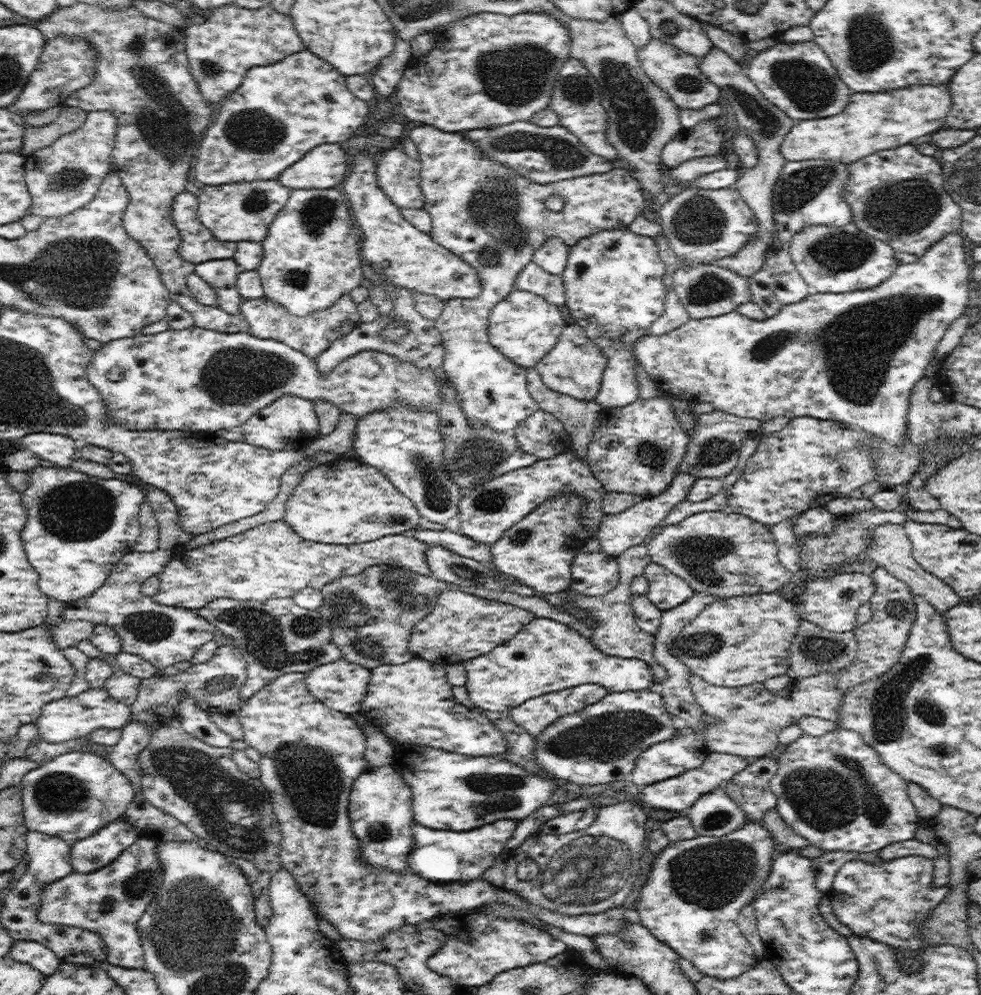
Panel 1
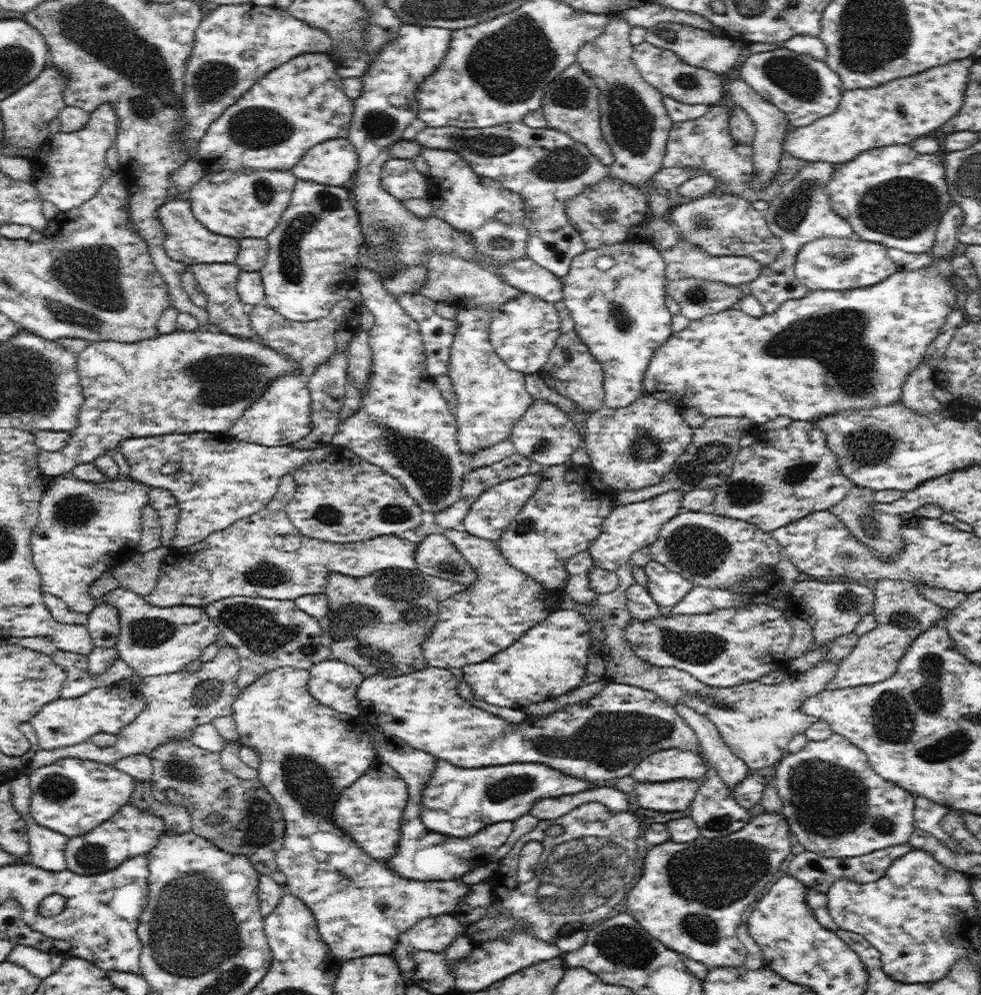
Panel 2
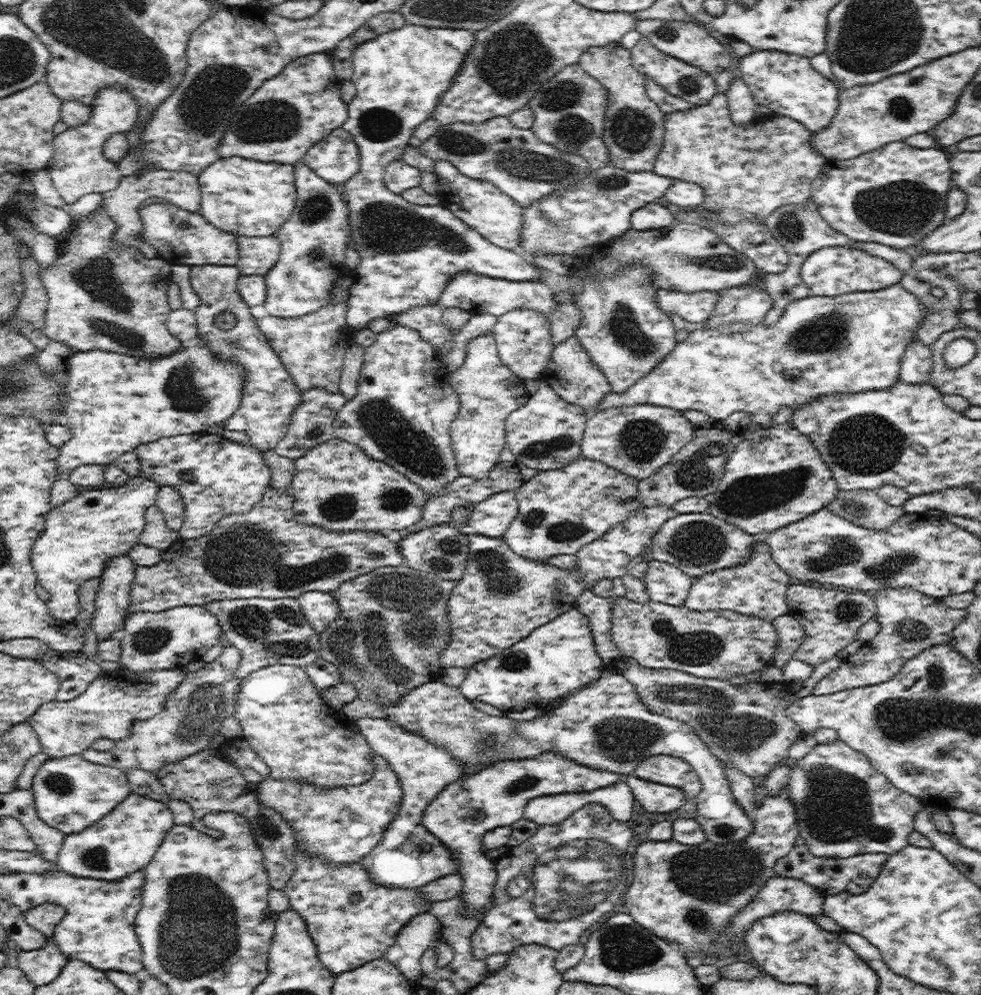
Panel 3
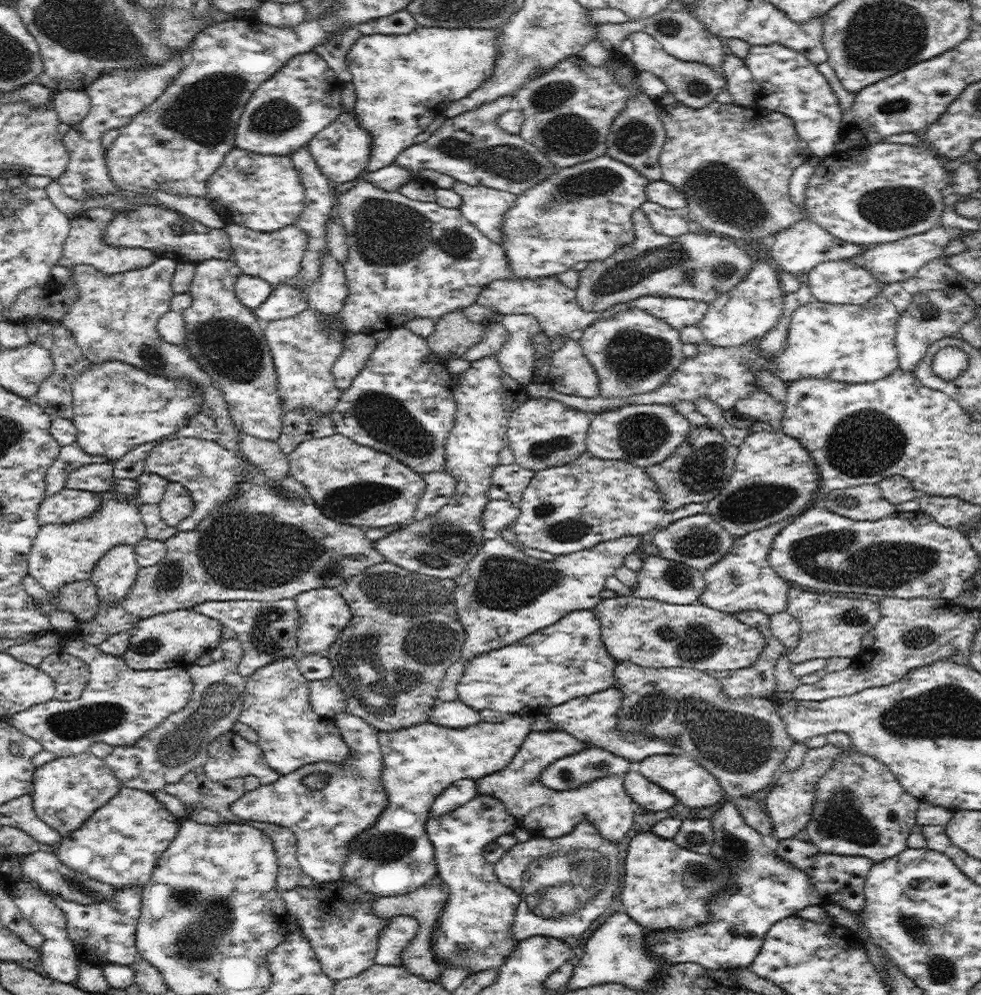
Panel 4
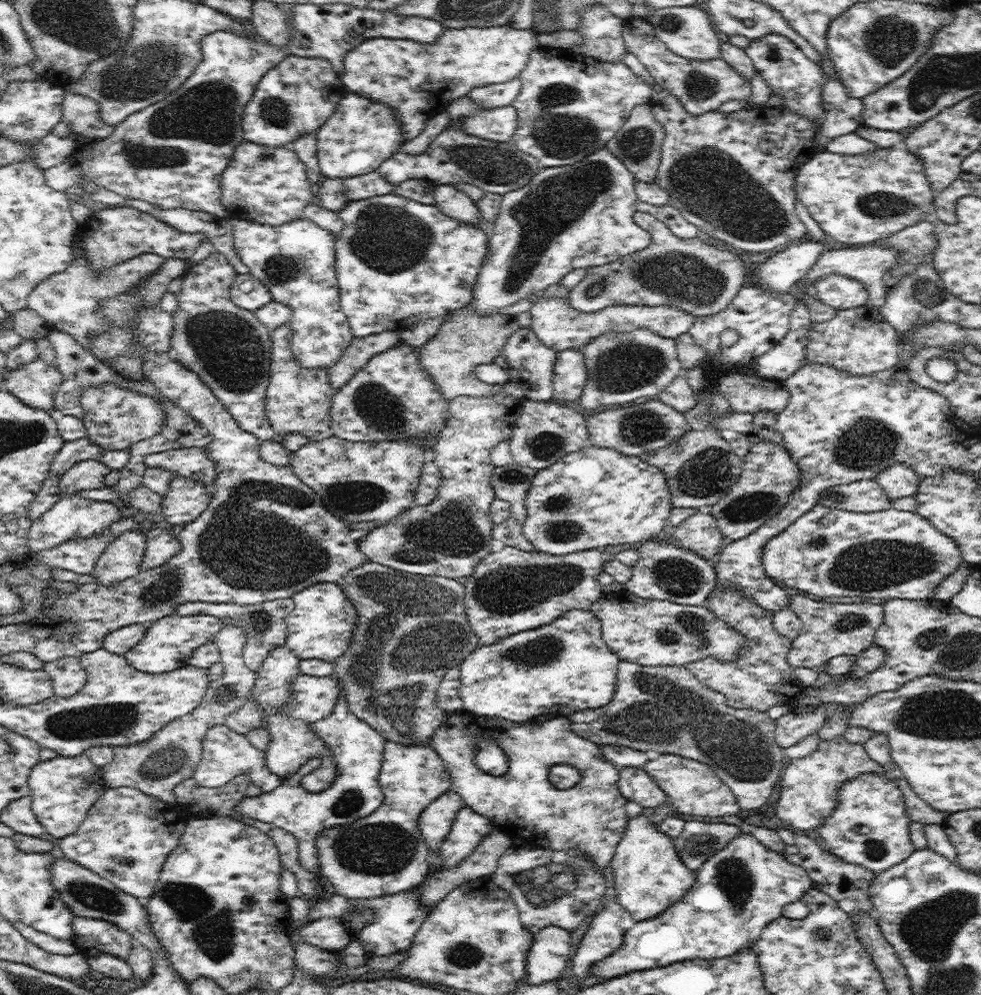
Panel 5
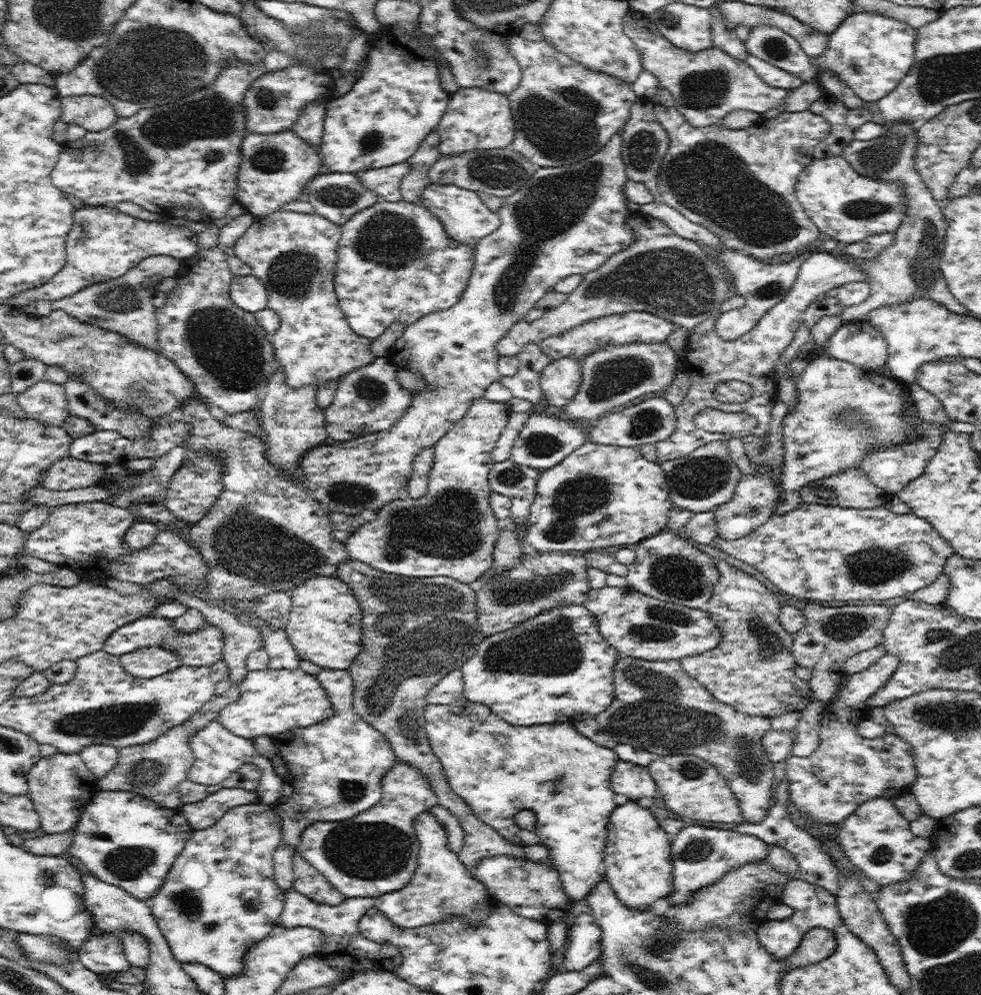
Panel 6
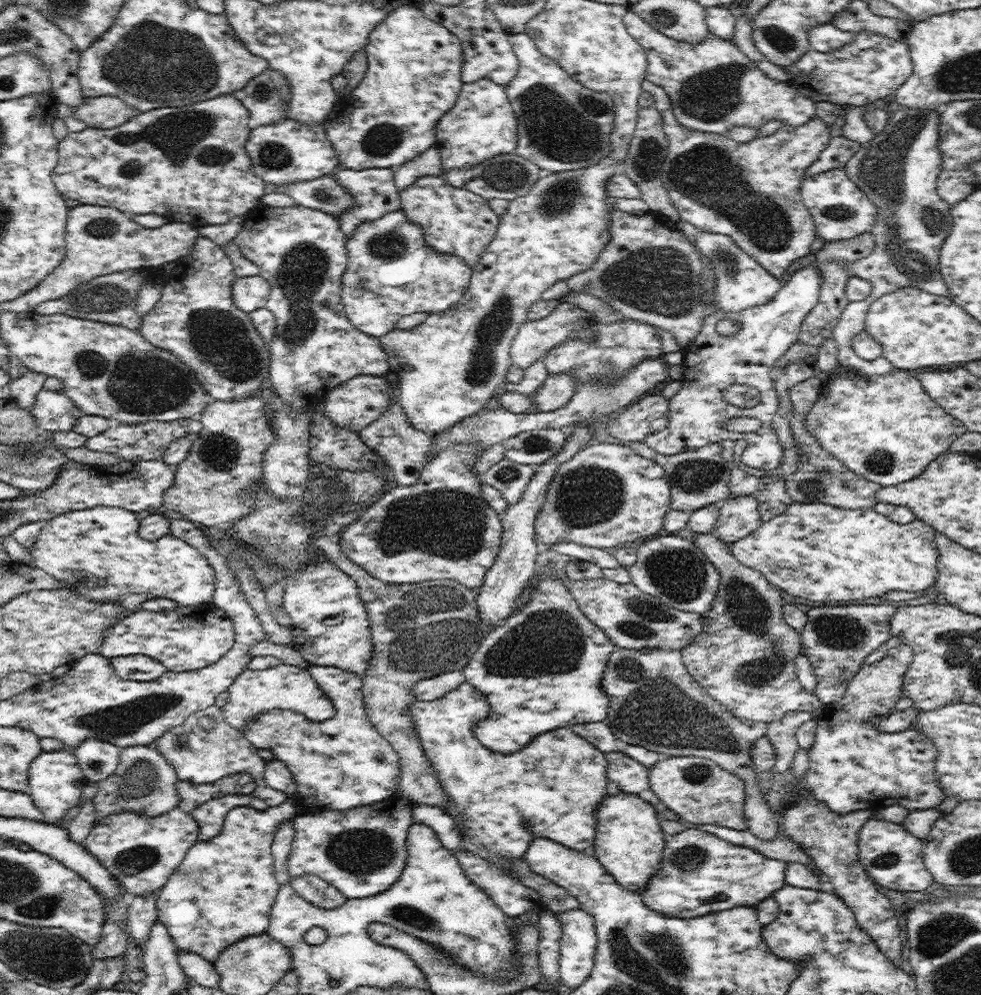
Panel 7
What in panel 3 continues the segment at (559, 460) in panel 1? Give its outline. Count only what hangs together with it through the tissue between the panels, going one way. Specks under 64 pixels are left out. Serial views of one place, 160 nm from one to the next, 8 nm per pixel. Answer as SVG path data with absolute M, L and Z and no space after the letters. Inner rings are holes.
M503 490L472 506L467 524L476 534L490 538L501 537L519 511L516 490Z

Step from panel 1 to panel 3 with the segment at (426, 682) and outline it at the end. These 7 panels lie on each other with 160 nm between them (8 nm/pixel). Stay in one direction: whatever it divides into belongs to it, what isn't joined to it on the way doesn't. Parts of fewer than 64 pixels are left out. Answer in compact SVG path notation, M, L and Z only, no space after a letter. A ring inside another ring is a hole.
M604 669L600 678L568 695L558 707L544 709L543 714L534 720L512 720L507 713L503 716L491 716L476 709L458 688L446 686L440 679L435 679L422 686L407 690L397 702L385 706L385 718L397 722L410 734L422 736L426 742L444 748L452 758L456 758L469 771L480 771L491 763L502 760L524 760L540 756L540 754L558 754L562 758L570 758L580 766L590 769L607 770L613 773L634 774L635 768L649 757L666 754L686 760L702 783L702 793L696 797L695 819L706 833L712 844L742 844L753 830L752 816L737 803L730 789L725 770L720 761L708 751L685 722L661 714L652 714L639 698L636 687L619 671Z

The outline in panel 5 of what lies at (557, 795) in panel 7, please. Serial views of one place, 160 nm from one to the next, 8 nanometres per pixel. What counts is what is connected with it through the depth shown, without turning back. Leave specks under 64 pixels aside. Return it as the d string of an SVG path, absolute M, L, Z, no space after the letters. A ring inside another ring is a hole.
M462 708L450 711L447 719L438 726L432 738L432 749L444 761L444 765L451 776L451 788L458 793L464 804L478 814L490 818L495 828L508 834L510 838L523 840L524 844L542 846L552 850L574 849L576 853L584 855L592 861L598 869L610 865L614 850L624 836L628 816L624 804L628 801L618 789L619 769L602 758L600 745L580 738L570 730L573 722L566 717L553 718L537 723L522 724L522 726L498 726L492 724L485 716L471 713ZM485 732L487 736L494 736L494 741L502 747L509 759L509 770L502 776L494 776L474 766L476 755L476 735ZM568 764L581 772L576 786L568 790L558 790L549 781L551 768L555 765Z

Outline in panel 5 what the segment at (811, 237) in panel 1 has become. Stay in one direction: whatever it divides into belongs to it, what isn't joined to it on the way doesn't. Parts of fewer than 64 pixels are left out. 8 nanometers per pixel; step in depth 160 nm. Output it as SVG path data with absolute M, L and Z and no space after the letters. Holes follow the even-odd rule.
M826 275L812 283L818 298L836 311L863 307L869 299L869 293L862 282L842 275Z

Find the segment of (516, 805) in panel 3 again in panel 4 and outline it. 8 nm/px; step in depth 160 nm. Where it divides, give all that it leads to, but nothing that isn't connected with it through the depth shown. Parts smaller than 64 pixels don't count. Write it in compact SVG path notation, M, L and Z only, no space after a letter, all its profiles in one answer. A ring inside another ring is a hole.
M587 748L578 754L560 758L546 767L539 781L550 790L562 792L578 789L608 775L625 774L630 770L630 765L631 762L610 754L608 750ZM480 793L448 814L427 819L426 830L434 845L437 874L449 888L448 899L437 920L437 931L433 934L435 961L469 966L470 974L486 969L498 971L519 943L513 937L513 924L521 898L513 888L498 880L493 866L483 855L486 845L516 829L514 821L500 800Z

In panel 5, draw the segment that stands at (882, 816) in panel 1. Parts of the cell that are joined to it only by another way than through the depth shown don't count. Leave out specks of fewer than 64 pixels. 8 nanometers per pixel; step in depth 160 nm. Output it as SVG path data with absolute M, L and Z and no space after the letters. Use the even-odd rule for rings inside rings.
M867 772L843 782L838 791L837 807L830 818L816 828L829 851L848 863L880 874L906 858L917 848L910 838L910 817L895 781L880 772Z

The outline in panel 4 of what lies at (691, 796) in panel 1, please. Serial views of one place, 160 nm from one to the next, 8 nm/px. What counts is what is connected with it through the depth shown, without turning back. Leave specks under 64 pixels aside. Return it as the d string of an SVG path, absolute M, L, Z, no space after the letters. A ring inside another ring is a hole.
M628 771L624 774L623 785L626 793L632 798L634 804L646 809L652 815L658 810L672 808L677 799L670 792L662 789L655 782L650 782L640 771Z

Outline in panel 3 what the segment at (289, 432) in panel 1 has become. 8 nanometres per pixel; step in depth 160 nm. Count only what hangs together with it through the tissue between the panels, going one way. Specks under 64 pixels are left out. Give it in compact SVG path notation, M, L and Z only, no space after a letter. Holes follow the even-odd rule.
M192 266L190 282L200 297L196 310L198 336L221 362L237 362L245 370L246 384L240 406L224 426L228 430L246 433L254 447L267 451L275 448L288 430L294 409L301 403L302 391L294 383L280 357L257 326L249 307L238 292L241 273L236 266Z

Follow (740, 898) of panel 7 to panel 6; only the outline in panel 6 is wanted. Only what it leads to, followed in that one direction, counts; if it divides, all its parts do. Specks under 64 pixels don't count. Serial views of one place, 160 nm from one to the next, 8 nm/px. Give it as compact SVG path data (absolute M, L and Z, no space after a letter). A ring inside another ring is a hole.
M685 825L676 838L671 841L670 847L672 867L674 867L674 888L666 898L671 904L687 904L695 890L712 886L727 872L736 870L746 863L764 861L769 853L769 845L753 834L701 825Z

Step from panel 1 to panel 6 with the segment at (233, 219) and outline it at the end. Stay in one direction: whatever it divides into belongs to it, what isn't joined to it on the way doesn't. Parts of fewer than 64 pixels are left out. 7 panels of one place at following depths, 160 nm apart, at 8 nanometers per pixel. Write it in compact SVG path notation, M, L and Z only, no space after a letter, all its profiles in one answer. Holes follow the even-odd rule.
M292 128L281 133L249 133L241 144L243 156L237 172L236 202L256 218L267 217L286 204L304 197L305 186L324 171L318 149L303 141Z

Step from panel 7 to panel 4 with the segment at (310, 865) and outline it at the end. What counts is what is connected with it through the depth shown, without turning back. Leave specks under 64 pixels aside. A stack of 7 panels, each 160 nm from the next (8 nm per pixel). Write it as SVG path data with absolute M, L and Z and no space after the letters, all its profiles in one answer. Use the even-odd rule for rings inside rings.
M512 715L512 718L498 723L480 721L470 728L446 728L434 723L424 723L400 730L379 731L378 740L383 755L381 781L388 793L388 804L378 820L357 834L347 846L349 850L346 866L342 869L340 880L353 882L359 888L376 897L406 894L425 885L437 874L434 845L426 830L426 821L432 803L453 782L462 779L488 778L493 773L502 771L514 760L526 736L532 732L531 726L536 716Z

